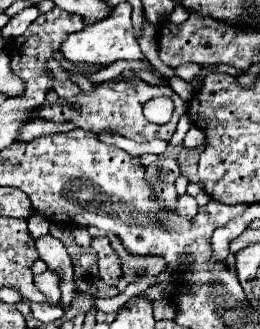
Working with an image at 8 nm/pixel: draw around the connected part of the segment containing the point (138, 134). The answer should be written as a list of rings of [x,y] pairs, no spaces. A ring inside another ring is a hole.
[[[132,78],[132,80],[116,80],[116,82],[96,84],[92,94],[84,94],[82,92],[82,96],[76,98],[74,102],[68,102],[68,100],[60,100],[58,104],[46,102],[42,106],[42,112],[38,112],[38,118],[46,118],[46,120],[54,120],[54,122],[72,120],[78,128],[84,128],[84,130],[92,130],[92,132],[112,130],[116,134],[122,134],[122,136],[134,140],[134,142],[148,142],[148,140],[154,140],[154,138],[170,140],[182,114],[184,114],[184,100],[172,88],[158,88],[158,86],[146,84],[140,78]],[[154,96],[168,96],[168,98],[172,98],[172,102],[174,102],[174,118],[170,120],[170,124],[164,124],[164,126],[150,124],[142,116],[142,106]]]

